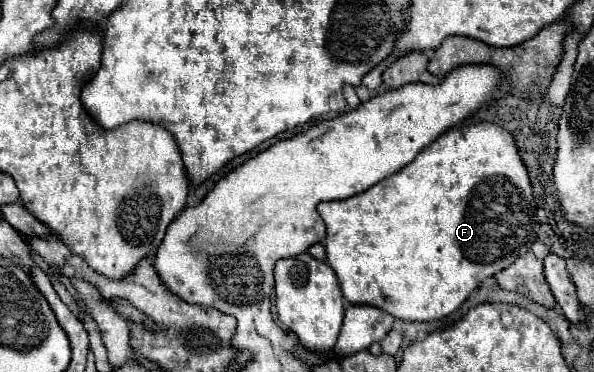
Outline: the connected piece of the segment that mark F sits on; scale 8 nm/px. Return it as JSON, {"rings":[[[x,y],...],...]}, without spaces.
{"rings":[[[491,122],[447,130],[397,174],[347,200],[321,202],[317,210],[327,224],[327,264],[335,270],[343,296],[351,304],[369,304],[413,322],[441,320],[455,312],[485,278],[527,254],[541,226],[515,138]]]}

